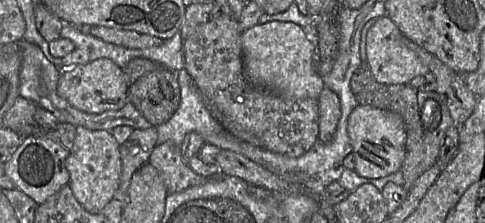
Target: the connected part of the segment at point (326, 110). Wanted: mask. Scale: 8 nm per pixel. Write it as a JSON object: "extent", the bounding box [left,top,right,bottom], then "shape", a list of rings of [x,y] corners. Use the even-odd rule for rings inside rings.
{"extent":[318,87,341,143],"shape":[[[324,87],[318,101],[318,140],[329,143],[335,134],[341,116],[340,101],[335,92]]]}

